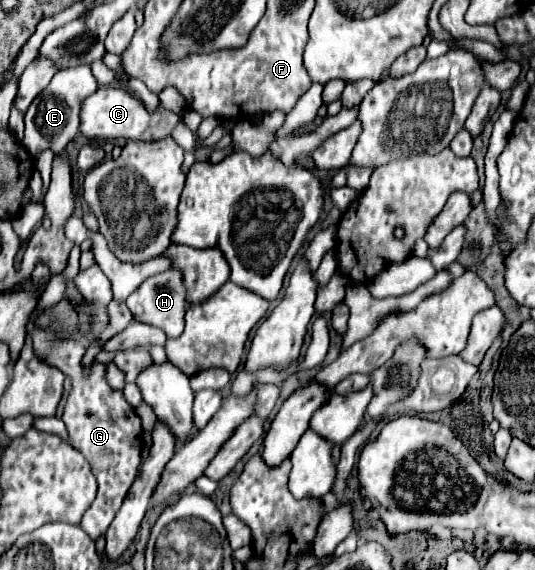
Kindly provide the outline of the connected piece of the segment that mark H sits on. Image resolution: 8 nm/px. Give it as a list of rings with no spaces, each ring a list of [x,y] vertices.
[[[166,270],[156,276],[150,276],[140,284],[138,290],[134,290],[126,298],[126,306],[132,312],[132,318],[136,322],[156,326],[166,332],[168,338],[178,338],[184,330],[184,314],[186,314],[186,290],[182,284],[182,274],[178,270]]]

